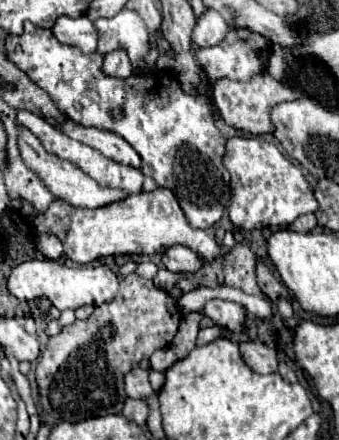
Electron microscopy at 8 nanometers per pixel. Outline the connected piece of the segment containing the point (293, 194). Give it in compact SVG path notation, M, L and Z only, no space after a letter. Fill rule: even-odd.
M263 136L230 137L226 141L224 167L230 171L232 199L228 213L238 229L276 229L288 227L302 213L314 213L318 203L304 179L300 165L280 153L280 149Z

